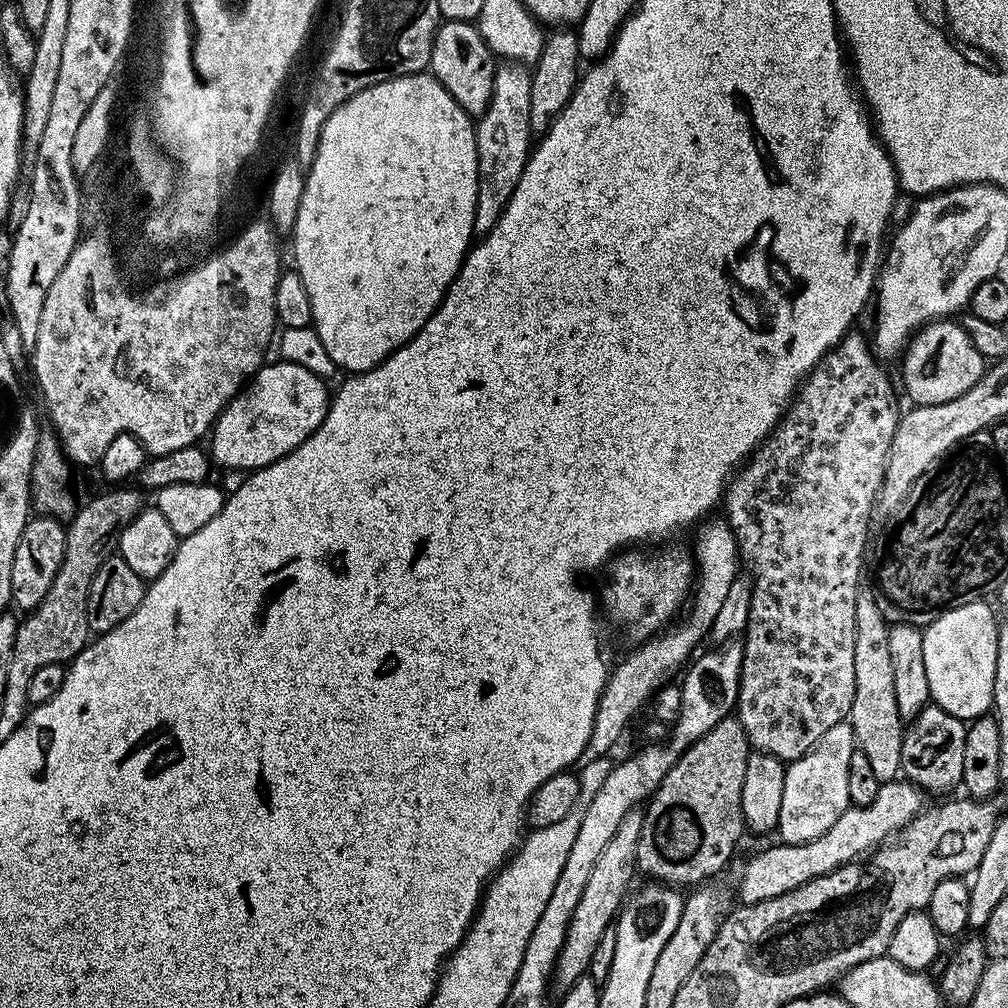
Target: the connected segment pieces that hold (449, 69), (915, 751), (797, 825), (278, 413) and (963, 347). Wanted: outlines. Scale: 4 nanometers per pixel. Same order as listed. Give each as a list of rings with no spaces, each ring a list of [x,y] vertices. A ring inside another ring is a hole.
[[[444,20],[437,28],[428,63],[430,75],[448,91],[454,102],[458,102],[467,116],[478,118],[486,114],[494,90],[497,67],[497,57],[473,21]]]
[[[929,702],[914,719],[907,721],[902,738],[903,779],[916,785],[921,792],[943,797],[951,788],[959,789],[962,778],[962,761],[966,747],[968,724],[954,714],[942,710],[935,702]]]
[[[851,723],[835,724],[826,730],[826,734],[822,734],[822,738],[818,738],[818,742],[805,756],[787,765],[786,790],[782,790],[782,814],[778,825],[778,836],[783,843],[801,844],[826,834],[826,830],[830,830],[830,826],[834,826],[834,822],[838,822],[838,818],[849,808],[846,778],[850,775],[850,754],[855,751],[856,739]]]
[[[287,362],[265,363],[255,376],[228,401],[210,429],[210,456],[217,465],[255,470],[290,454],[326,418],[330,388],[319,376]]]
[[[941,318],[918,329],[908,341],[899,364],[900,376],[904,379],[904,392],[912,399],[911,403],[938,406],[958,398],[958,394],[966,394],[966,390],[970,390],[970,386],[982,378],[986,358],[978,346],[970,342],[970,334],[966,334],[961,324],[952,318]]]

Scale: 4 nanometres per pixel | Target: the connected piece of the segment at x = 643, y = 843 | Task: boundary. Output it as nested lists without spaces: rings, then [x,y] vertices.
[[[729,716],[718,722],[710,732],[698,738],[674,762],[674,766],[662,778],[643,809],[642,834],[638,834],[637,869],[661,885],[681,886],[680,884],[703,885],[706,880],[718,873],[730,860],[734,848],[742,834],[745,835],[744,815],[742,814],[742,783],[746,774],[746,762],[752,747],[742,730],[740,721]]]

